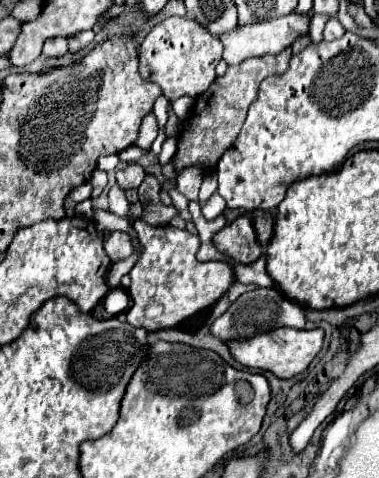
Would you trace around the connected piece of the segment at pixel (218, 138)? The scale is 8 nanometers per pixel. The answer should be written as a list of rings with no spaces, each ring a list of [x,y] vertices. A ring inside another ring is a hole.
[[[291,48],[277,56],[259,56],[243,60],[241,64],[229,66],[223,76],[217,76],[205,94],[205,104],[195,104],[193,116],[187,118],[187,124],[179,136],[177,150],[173,154],[173,166],[177,172],[183,172],[189,166],[201,166],[205,170],[213,168],[221,154],[233,144],[239,136],[249,104],[257,98],[259,82],[271,74],[281,74],[287,70],[291,58]]]

